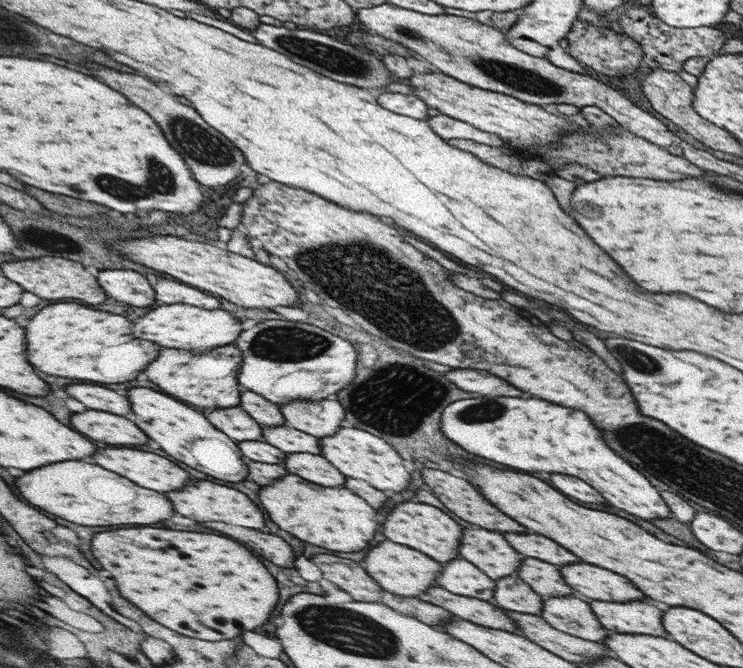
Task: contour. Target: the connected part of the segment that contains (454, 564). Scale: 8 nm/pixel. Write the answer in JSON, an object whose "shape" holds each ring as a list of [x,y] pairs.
{"shape":[[[462,558],[450,560],[444,566],[444,570],[438,574],[436,584],[452,594],[480,598],[480,600],[493,598],[496,588],[492,578],[488,578],[484,572],[480,572],[476,566],[472,566]]]}

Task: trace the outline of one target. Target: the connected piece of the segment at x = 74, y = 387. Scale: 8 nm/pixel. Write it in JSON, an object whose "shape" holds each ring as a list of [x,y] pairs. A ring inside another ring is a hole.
{"shape":[[[70,384],[66,386],[66,392],[90,410],[108,410],[112,414],[124,414],[124,416],[130,412],[130,402],[124,396],[102,386]]]}

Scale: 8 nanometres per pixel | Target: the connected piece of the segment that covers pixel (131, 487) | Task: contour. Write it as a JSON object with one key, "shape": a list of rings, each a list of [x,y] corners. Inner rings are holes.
{"shape":[[[68,460],[52,466],[42,466],[38,470],[30,470],[24,476],[16,478],[14,486],[26,502],[80,526],[116,526],[116,524],[146,526],[166,520],[174,514],[172,504],[164,494],[140,488],[128,478],[122,478],[110,470],[80,460],[74,462]]]}

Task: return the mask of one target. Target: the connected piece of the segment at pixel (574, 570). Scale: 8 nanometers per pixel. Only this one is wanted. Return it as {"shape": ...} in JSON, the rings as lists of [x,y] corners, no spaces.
{"shape":[[[580,562],[572,566],[568,564],[568,566],[560,566],[560,574],[570,588],[594,600],[630,602],[644,598],[644,594],[636,590],[636,586],[628,582],[628,578],[598,566],[580,564]]]}

